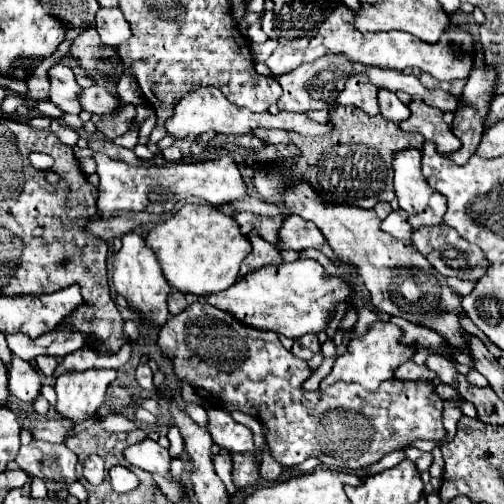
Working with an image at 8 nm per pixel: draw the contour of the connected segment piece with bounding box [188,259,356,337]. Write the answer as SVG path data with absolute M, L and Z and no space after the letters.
M298 259L292 263L268 265L256 271L250 271L246 277L240 277L232 287L210 293L210 295L188 295L190 303L210 303L216 309L230 313L246 327L260 331L274 331L284 337L300 337L304 333L320 333L328 327L330 313L334 313L336 303L350 303L356 299L356 293L344 279L326 275L324 267L314 259Z

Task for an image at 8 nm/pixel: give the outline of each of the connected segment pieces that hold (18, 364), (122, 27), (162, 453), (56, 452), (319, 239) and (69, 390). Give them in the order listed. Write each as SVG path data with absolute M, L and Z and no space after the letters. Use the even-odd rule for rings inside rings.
M12 355L12 367L8 369L8 385L10 393L24 403L34 403L42 393L42 379L38 369L16 355Z
M100 9L96 13L96 23L94 23L102 43L106 45L120 45L124 39L128 39L128 35L132 35L132 31L128 29L128 23L122 15L120 9Z
M144 439L136 445L130 445L124 449L124 459L134 465L134 467L140 467L148 473L158 473L166 479L172 479L170 473L168 473L168 467L170 467L170 455L168 455L168 449L160 447L156 441L152 439Z
M36 439L30 445L22 445L16 457L20 469L42 479L48 491L66 489L76 481L76 461L78 457L64 443L56 445Z
M290 215L280 231L280 239L282 245L280 249L322 249L322 245L326 243L324 236L316 225L311 221L304 221L298 215ZM296 239L296 243L294 243Z
M86 369L66 371L56 379L58 405L56 411L62 419L80 425L92 419L106 399L108 385L116 379L114 369Z

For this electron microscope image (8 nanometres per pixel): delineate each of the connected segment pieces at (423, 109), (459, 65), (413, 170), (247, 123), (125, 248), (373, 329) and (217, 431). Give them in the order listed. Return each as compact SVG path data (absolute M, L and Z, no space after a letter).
M414 97L410 101L410 117L400 125L406 131L418 131L424 135L424 139L434 141L438 151L454 153L460 149L460 139L452 133L452 129L444 123L442 111L426 105L420 97Z
M340 5L322 23L318 35L310 41L310 47L324 45L330 53L346 53L352 61L358 61L358 63L370 65L370 67L380 67L380 69L402 71L406 67L418 67L420 71L430 73L438 81L466 79L470 75L470 71L474 69L474 53L476 53L478 39L460 27L446 29L442 39L438 43L430 45L430 43L416 39L414 35L410 35L406 31L376 31L376 33L366 31L366 33L362 33L354 27L352 19L354 19L354 13L348 7Z
M418 149L398 151L394 155L394 189L396 189L396 197L398 197L398 203L400 203L400 209L404 209L408 213L408 221L412 223L414 229L440 225L442 217L446 213L446 197L442 193L438 193L436 189L428 187L428 181L424 179L420 167L422 167L422 153Z
M214 87L196 89L196 91L192 91L190 95L186 95L186 97L176 105L174 117L170 117L168 123L166 123L168 133L172 133L176 139L182 139L182 137L188 137L188 135L202 135L202 133L208 133L208 131L224 133L224 135L232 135L232 133L252 133L256 127L266 127L266 129L274 127L274 129L280 129L280 113L278 113L278 115L272 115L272 113L268 113L268 111L264 111L264 113L252 113L252 111L248 111L248 109L236 107L236 105L232 105L232 103L222 95L222 91L216 91Z
M124 233L122 235L122 247L112 257L112 269L114 269L112 283L114 283L116 293L124 295L128 299L128 303L134 309L138 309L142 317L146 317L148 327L160 329L170 317L168 307L166 307L170 285L166 283L166 279L164 279L164 275L160 271L160 265L156 261L154 251L148 249L142 235L138 235L138 233Z
M374 321L362 337L354 337L348 343L348 351L336 359L336 363L332 367L332 373L328 377L324 377L320 385L326 387L326 385L332 385L336 381L346 381L346 383L360 383L366 389L376 391L382 381L388 381L388 379L394 377L400 363L410 361L412 355L416 353L414 345L400 343L400 337L402 337L402 329L396 327L394 323Z
M208 409L208 433L212 441L232 455L232 481L238 489L258 483L258 453L252 441L252 431L236 423L224 409Z

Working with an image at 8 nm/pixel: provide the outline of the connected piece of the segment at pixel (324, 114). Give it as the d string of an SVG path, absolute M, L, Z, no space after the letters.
M334 103L334 105L330 105L330 107L326 107L326 109L320 110L312 110L306 113L307 117L310 119L314 119L314 121L318 121L318 123L326 123L326 121L330 121L330 111L334 111L338 105Z

